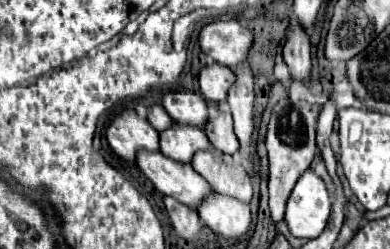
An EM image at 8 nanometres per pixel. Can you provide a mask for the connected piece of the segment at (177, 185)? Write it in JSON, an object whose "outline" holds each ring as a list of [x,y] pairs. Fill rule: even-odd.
{"outline":[[[140,150],[138,168],[150,178],[160,194],[172,196],[188,208],[198,208],[212,194],[208,182],[192,166],[172,162],[160,152]]]}

